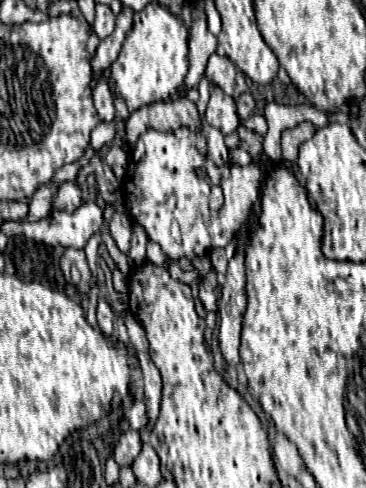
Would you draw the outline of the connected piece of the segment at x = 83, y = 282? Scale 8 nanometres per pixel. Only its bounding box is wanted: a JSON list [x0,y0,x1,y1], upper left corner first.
[60,248,90,296]

